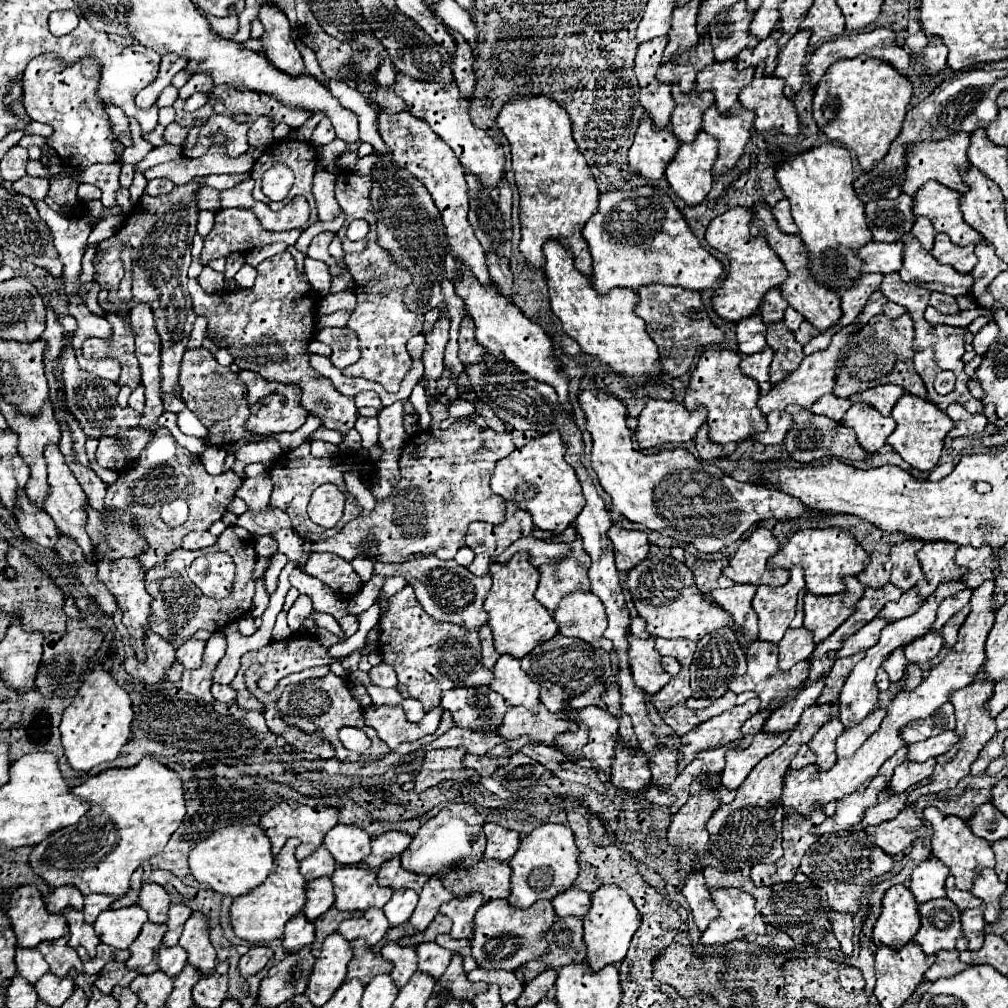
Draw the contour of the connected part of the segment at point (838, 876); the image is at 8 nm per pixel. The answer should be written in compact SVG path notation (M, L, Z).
M848 831L848 833L830 833L822 835L804 855L800 863L800 871L812 879L818 887L822 887L828 895L828 905L838 913L856 913L858 899L870 885L870 879L880 877L892 869L892 857L884 857L876 845L872 845L872 837L866 831Z

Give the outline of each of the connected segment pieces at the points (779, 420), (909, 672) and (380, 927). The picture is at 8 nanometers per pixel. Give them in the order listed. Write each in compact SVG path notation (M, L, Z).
M772 411L768 417L768 429L764 433L756 433L754 439L764 443L764 445L774 445L774 443L782 443L788 429L790 429L790 415L786 411Z
M908 665L906 667L906 679L904 679L904 691L908 689L916 689L916 685L920 685L922 681L922 669L918 665Z
M368 909L368 911L364 911L362 917L352 917L352 919L342 921L338 931L348 941L362 937L372 947L386 935L388 929L390 929L390 923L388 923L384 911L382 909Z

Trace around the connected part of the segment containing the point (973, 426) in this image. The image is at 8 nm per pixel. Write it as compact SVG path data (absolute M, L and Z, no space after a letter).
M950 405L946 409L946 413L952 417L954 421L954 429L948 433L952 439L962 437L962 435L970 435L970 433L978 433L986 427L988 419L984 417L984 413L968 413L962 405Z

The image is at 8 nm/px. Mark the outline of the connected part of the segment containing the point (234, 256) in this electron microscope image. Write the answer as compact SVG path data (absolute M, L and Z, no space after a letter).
M230 253L226 257L226 271L224 271L226 279L232 279L242 265L244 265L244 253Z

